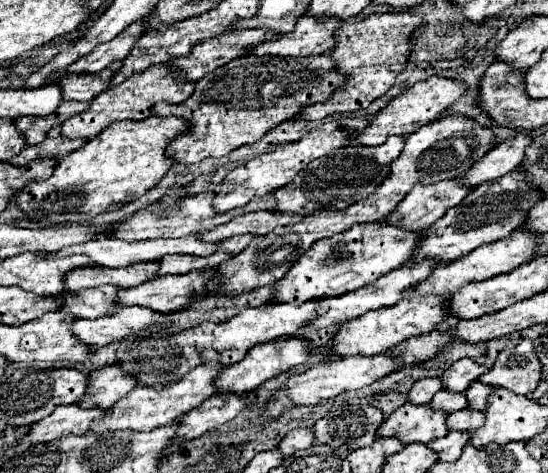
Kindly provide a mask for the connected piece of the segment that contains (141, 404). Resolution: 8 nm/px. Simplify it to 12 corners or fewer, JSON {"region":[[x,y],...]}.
{"region":[[216,351],[178,383],[136,387],[92,433],[152,431],[216,393]]}

